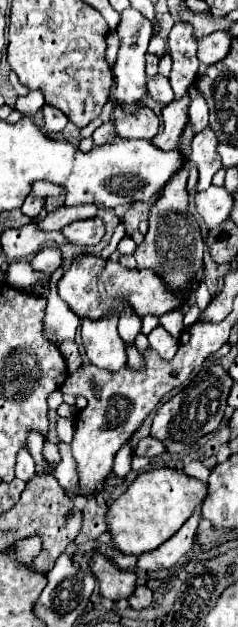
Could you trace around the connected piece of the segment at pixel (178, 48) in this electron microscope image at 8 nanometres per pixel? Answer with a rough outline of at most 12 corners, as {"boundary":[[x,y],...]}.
{"boundary":[[189,23],[169,33],[175,99],[187,95],[199,73],[197,37]]}

